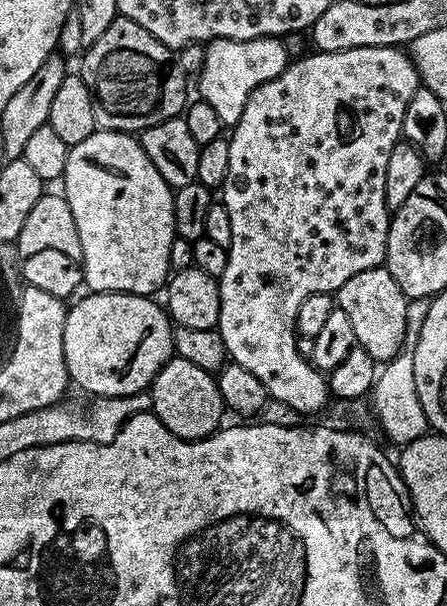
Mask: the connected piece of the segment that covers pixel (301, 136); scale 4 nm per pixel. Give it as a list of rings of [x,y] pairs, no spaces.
[[[374,46],[373,48],[349,48],[341,52],[307,52],[288,61],[285,72],[265,84],[261,84],[249,96],[241,120],[229,134],[229,166],[221,187],[221,204],[229,212],[231,236],[227,246],[225,272],[217,279],[219,284],[219,325],[221,340],[227,349],[230,361],[237,363],[245,372],[253,372],[257,380],[267,389],[268,395],[283,406],[296,410],[299,414],[311,414],[329,402],[329,382],[324,371],[316,370],[301,351],[295,347],[297,331],[295,317],[305,304],[305,300],[314,294],[334,295],[357,272],[365,268],[382,266],[387,261],[387,241],[391,227],[391,214],[385,200],[385,168],[389,168],[389,152],[393,152],[396,142],[403,133],[405,108],[413,100],[413,92],[420,88],[419,73],[410,53],[397,46]]]

